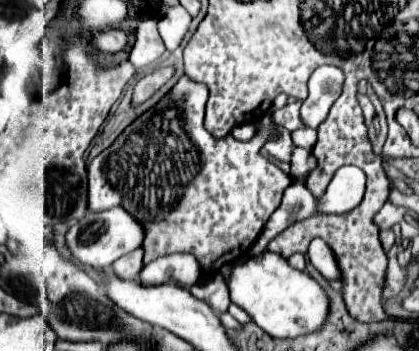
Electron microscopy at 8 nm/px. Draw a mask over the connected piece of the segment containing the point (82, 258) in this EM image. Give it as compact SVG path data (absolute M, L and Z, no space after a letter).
M121 206L105 210L105 212L89 212L87 216L83 216L75 226L71 226L65 234L65 244L73 256L73 260L77 260L77 264L87 266L87 268L97 268L97 270L105 270L109 268L117 258L121 258L123 254L129 254L131 250L139 248L143 242L143 228L141 224L131 218L131 214L127 214Z

